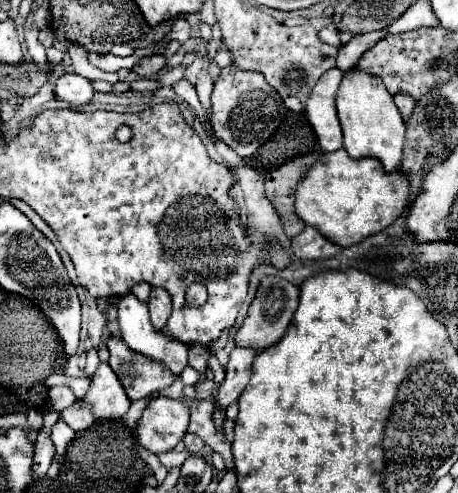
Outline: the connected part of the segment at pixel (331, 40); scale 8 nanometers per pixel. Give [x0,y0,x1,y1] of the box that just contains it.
[319,25,343,47]

